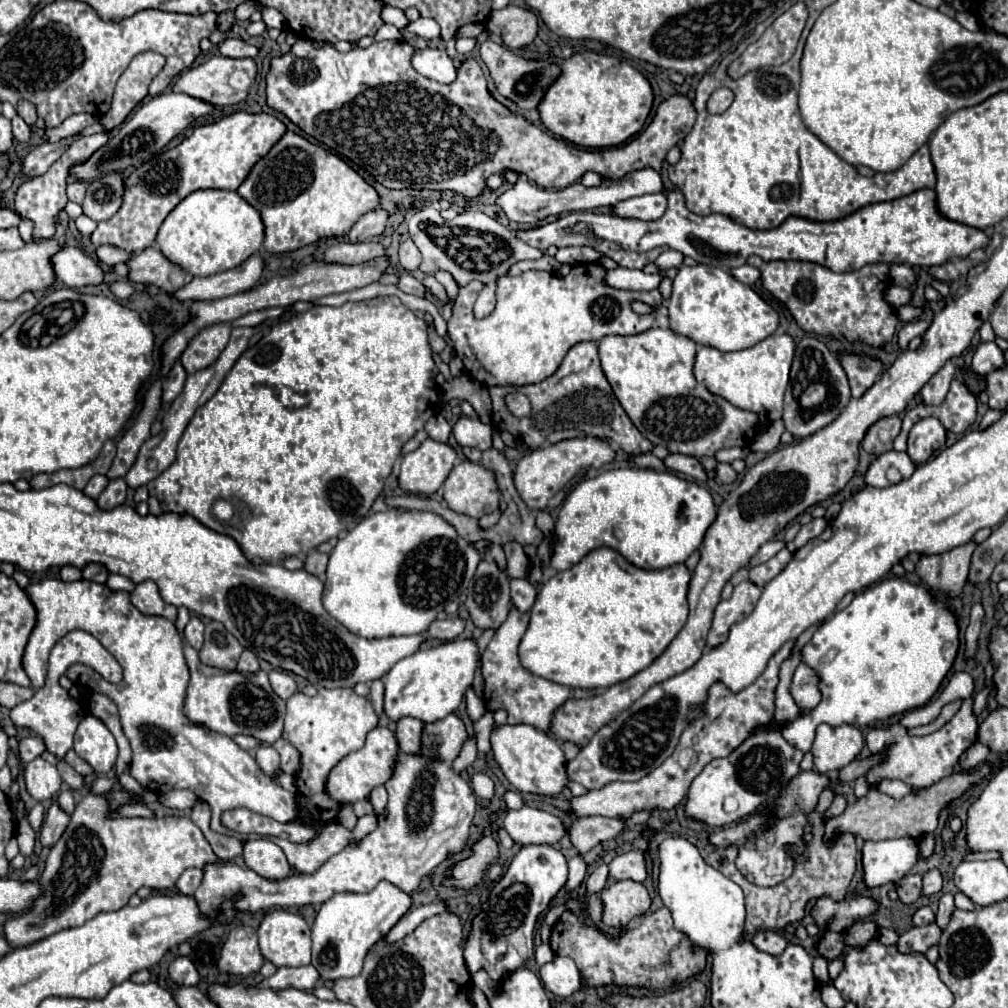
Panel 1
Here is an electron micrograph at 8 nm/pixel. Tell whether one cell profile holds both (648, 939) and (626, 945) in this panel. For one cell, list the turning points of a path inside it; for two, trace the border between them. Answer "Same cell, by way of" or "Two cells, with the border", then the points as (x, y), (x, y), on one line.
Same cell, by way of (630, 944)

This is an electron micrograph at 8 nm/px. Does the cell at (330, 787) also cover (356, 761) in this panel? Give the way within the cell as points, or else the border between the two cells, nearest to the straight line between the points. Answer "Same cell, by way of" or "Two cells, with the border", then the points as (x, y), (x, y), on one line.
Same cell, by way of (338, 770)

